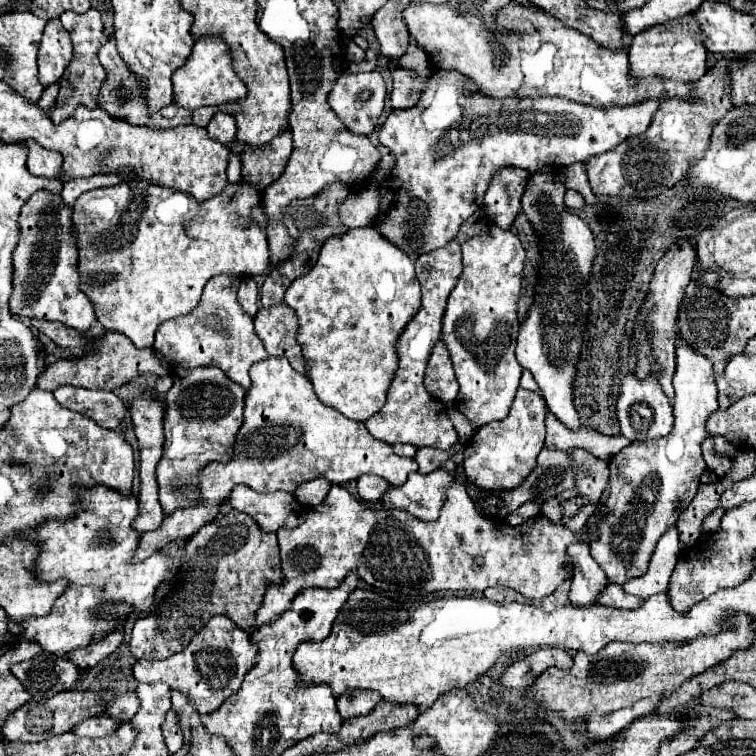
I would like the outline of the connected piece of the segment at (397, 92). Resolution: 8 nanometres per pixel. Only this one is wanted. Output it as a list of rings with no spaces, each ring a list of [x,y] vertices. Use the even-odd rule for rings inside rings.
[[[394,69],[392,71],[394,77],[394,89],[392,89],[392,107],[394,109],[408,109],[412,107],[420,93],[426,89],[426,81],[420,77],[414,77],[410,71],[404,69]]]

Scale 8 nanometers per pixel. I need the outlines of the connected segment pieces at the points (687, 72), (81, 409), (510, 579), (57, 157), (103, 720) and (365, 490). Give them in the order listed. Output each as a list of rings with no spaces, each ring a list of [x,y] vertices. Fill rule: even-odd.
[[[688,13],[684,19],[654,25],[638,33],[630,43],[630,73],[634,77],[668,77],[682,81],[696,81],[706,73],[706,47],[702,41],[700,25],[694,19],[694,13]]]
[[[58,387],[54,397],[60,405],[94,419],[104,429],[116,429],[126,413],[124,403],[112,391]]]
[[[464,449],[456,451],[440,467],[446,473],[454,473],[454,477],[458,477],[460,473],[460,481],[454,481],[454,485],[446,489],[446,501],[436,521],[418,521],[418,517],[412,517],[410,513],[400,511],[400,509],[364,507],[344,487],[332,485],[326,499],[308,511],[306,521],[302,525],[294,529],[278,529],[284,579],[280,585],[270,585],[270,589],[266,591],[266,597],[256,613],[256,621],[254,621],[254,627],[250,629],[250,635],[258,631],[260,625],[268,625],[276,621],[286,609],[290,609],[290,603],[302,589],[338,587],[340,581],[350,571],[356,571],[360,579],[364,579],[376,589],[402,591],[404,595],[426,595],[426,593],[448,591],[448,589],[482,593],[488,587],[510,587],[528,599],[542,599],[550,595],[568,577],[568,573],[562,569],[562,563],[570,563],[566,555],[566,547],[578,541],[578,537],[566,527],[562,527],[562,523],[554,525],[546,517],[534,517],[518,527],[512,527],[508,523],[492,521],[480,515],[466,493],[466,485],[464,485],[466,475],[462,469],[462,461],[464,461]]]
[[[34,139],[24,141],[28,147],[28,171],[36,177],[56,179],[62,173],[62,155],[56,151],[48,151],[38,145]]]
[[[98,715],[98,717],[88,717],[86,721],[78,723],[72,731],[82,735],[82,737],[106,737],[118,729],[118,723],[112,721],[110,717]]]
[[[362,475],[358,479],[358,495],[366,503],[380,503],[382,495],[388,491],[388,483],[376,475]]]

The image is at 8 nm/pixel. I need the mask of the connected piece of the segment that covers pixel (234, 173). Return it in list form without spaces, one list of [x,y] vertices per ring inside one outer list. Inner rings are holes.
[[[230,149],[230,157],[228,157],[228,169],[226,169],[226,173],[228,173],[228,179],[230,181],[236,181],[236,183],[240,183],[242,181],[242,177],[240,177],[240,157],[238,157],[238,153],[234,153],[232,149]]]

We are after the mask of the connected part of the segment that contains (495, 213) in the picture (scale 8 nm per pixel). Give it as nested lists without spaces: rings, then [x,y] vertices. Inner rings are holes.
[[[500,167],[492,175],[484,195],[484,211],[502,229],[508,229],[520,211],[520,197],[528,181],[526,175],[518,167]]]

